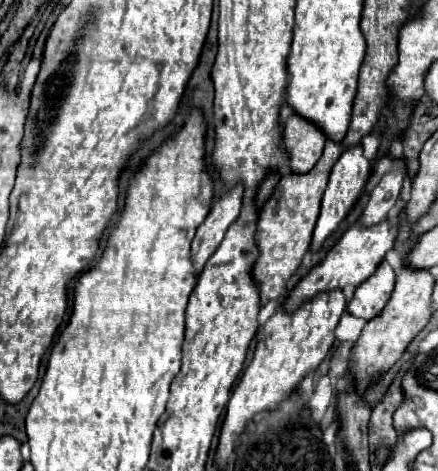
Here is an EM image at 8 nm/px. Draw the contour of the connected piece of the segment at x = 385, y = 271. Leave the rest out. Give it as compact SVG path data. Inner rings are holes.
M384 260L378 266L378 270L356 288L346 310L348 310L348 314L352 314L356 318L372 320L384 310L386 302L390 300L392 290L394 290L394 270Z

